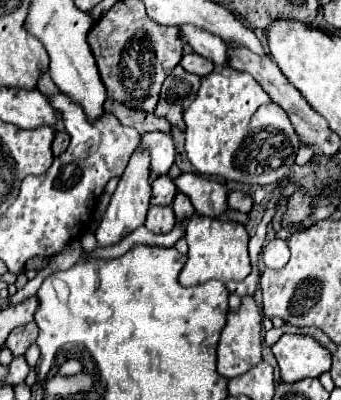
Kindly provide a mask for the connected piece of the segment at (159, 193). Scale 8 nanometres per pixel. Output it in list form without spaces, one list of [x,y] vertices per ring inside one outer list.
[[[159,176],[153,182],[153,194],[151,194],[151,204],[153,206],[167,206],[173,202],[177,194],[177,188],[169,176]]]

